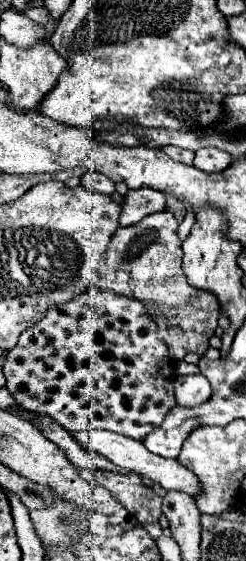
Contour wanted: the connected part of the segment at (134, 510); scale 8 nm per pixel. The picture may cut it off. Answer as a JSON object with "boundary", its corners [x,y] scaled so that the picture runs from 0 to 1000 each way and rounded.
{"boundary":[[[435,841],[435,870],[476,895],[492,895],[524,916],[541,916],[573,938],[638,963],[663,955],[646,934],[654,888],[581,859],[565,845],[459,845]]]}

